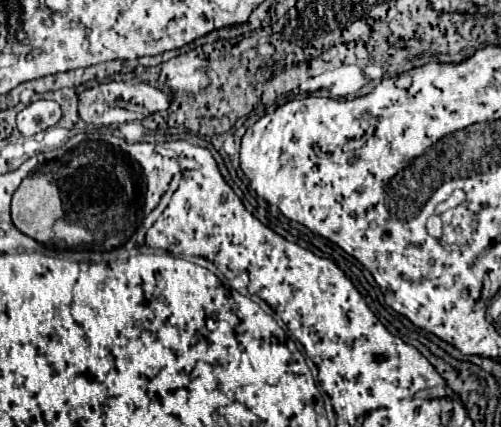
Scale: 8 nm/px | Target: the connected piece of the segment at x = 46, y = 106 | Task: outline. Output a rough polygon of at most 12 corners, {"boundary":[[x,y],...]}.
{"boundary":[[34,101],[16,117],[24,137],[62,119],[56,101]]}

